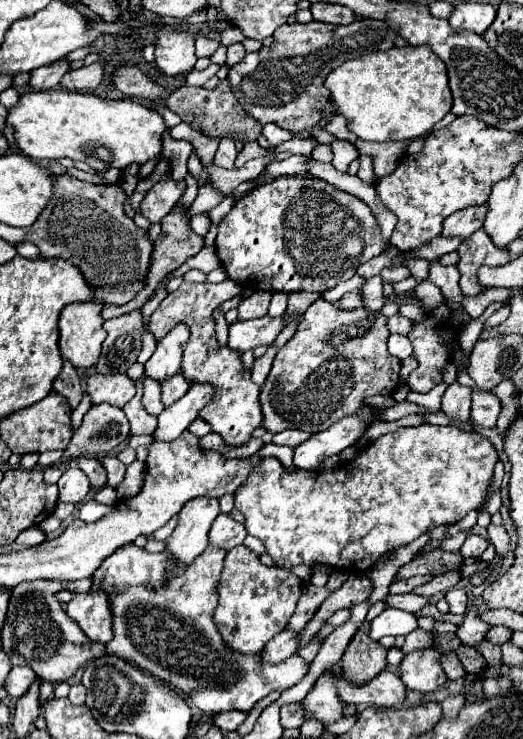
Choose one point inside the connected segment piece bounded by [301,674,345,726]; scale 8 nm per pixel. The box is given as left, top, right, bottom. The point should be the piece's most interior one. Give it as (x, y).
(323, 701)

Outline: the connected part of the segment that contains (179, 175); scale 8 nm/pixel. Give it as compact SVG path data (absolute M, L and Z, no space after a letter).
M167 128L167 132L163 134L163 150L167 152L167 156L175 156L175 168L171 172L171 178L183 180L187 176L187 160L193 152L193 146L187 140L175 140L171 136L171 128Z

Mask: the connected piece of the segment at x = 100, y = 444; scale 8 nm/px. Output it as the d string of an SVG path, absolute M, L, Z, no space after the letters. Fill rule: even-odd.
M111 404L91 406L81 428L73 434L63 458L79 458L81 454L97 454L115 450L129 438L129 424L123 410Z

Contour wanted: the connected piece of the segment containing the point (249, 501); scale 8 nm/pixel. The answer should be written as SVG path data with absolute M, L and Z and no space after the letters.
M421 424L415 428L399 428L395 432L383 434L379 436L375 442L371 442L367 448L363 448L359 452L359 456L353 462L345 462L341 466L337 466L337 470L333 472L309 472L309 470L297 470L295 474L287 474L281 466L281 462L277 458L263 458L259 468L249 476L249 480L235 492L235 510L239 510L245 516L245 528L251 536L257 536L265 546L267 546L267 554L277 562L277 566L283 568L291 568L297 564L325 564L325 566L333 566L339 570L359 570L365 572L369 570L381 556L385 556L387 552L393 552L399 546L405 546L409 542L413 542L415 538L419 538L421 534L429 532L435 526L449 526L455 524L459 520L465 518L467 512L477 510L487 494L487 486L491 482L493 476L493 468L495 462L499 460L493 444L481 436L481 434L471 434L471 432L463 432L455 426L431 426L431 424Z

